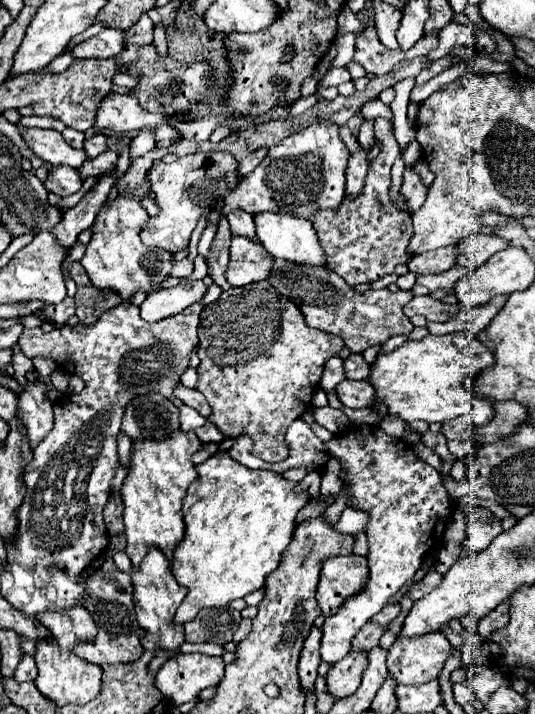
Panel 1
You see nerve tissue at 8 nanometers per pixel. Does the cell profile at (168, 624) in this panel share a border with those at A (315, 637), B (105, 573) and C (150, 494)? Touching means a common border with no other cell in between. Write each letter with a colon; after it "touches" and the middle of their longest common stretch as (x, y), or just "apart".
A: apart
B: touches (135, 614)
C: touches (150, 550)

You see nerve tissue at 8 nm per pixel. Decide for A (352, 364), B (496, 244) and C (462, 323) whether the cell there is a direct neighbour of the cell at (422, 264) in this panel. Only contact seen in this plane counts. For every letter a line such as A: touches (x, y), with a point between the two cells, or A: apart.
A: apart
B: touches (459, 254)
C: apart

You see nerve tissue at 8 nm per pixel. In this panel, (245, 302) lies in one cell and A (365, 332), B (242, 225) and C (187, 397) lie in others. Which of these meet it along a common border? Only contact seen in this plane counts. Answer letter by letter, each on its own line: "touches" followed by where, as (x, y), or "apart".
A: touches (304, 315)
B: apart
C: touches (206, 400)

